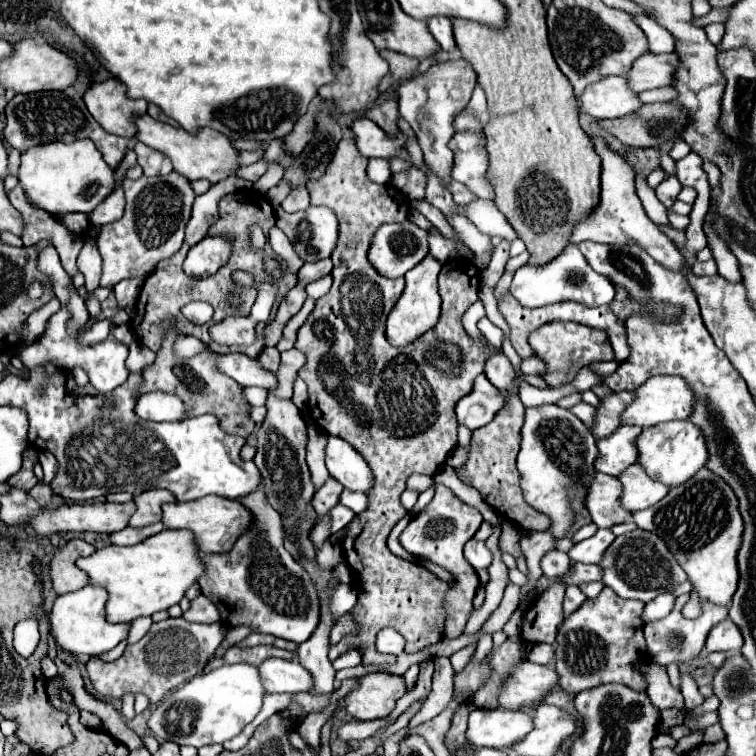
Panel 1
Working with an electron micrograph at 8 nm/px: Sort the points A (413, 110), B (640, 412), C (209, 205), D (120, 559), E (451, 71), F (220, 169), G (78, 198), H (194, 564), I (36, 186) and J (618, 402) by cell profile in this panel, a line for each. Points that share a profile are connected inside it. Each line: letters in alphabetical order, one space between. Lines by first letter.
A E
B
C
D H
F
G I
J

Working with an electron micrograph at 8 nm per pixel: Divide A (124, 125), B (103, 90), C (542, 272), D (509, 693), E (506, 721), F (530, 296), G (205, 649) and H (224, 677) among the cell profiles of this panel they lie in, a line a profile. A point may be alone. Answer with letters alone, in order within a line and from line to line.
A B
C F
D
E
G
H

